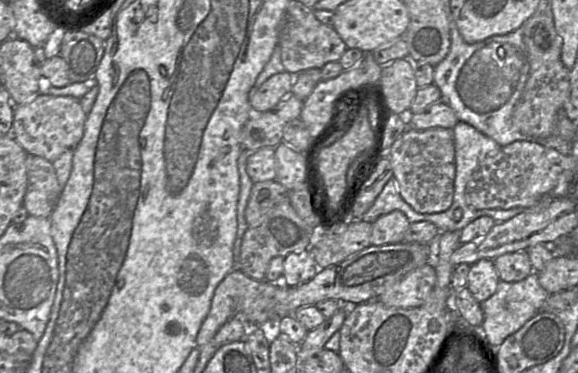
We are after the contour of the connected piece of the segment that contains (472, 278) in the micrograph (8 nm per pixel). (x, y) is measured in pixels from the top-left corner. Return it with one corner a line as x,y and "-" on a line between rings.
481,259
470,266
466,287
481,303
495,293
499,280
493,260

